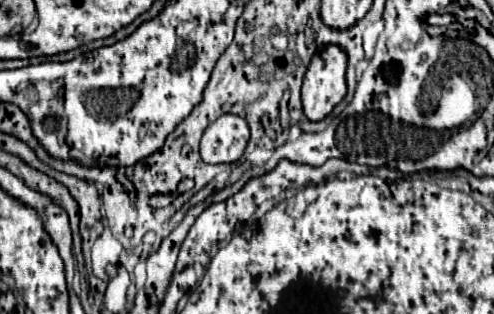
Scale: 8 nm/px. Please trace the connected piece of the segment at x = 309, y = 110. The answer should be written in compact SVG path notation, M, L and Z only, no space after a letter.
M335 45L323 47L311 59L301 91L303 111L309 121L323 121L343 101L347 93L345 67L347 55Z

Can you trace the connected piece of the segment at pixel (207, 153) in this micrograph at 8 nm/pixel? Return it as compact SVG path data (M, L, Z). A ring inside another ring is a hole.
M221 115L211 123L201 139L201 157L205 163L235 163L249 143L249 125L239 115Z

